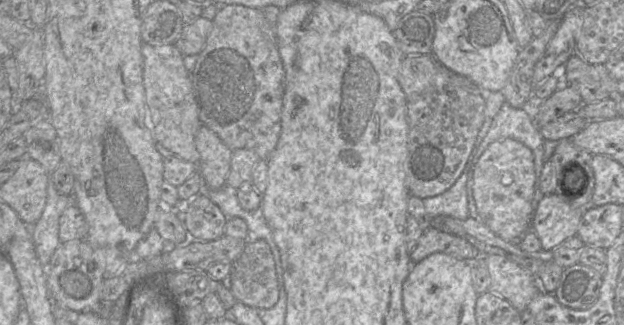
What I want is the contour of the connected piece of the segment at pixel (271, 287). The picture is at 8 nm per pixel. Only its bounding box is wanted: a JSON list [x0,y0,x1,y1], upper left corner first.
[226,241,282,309]

